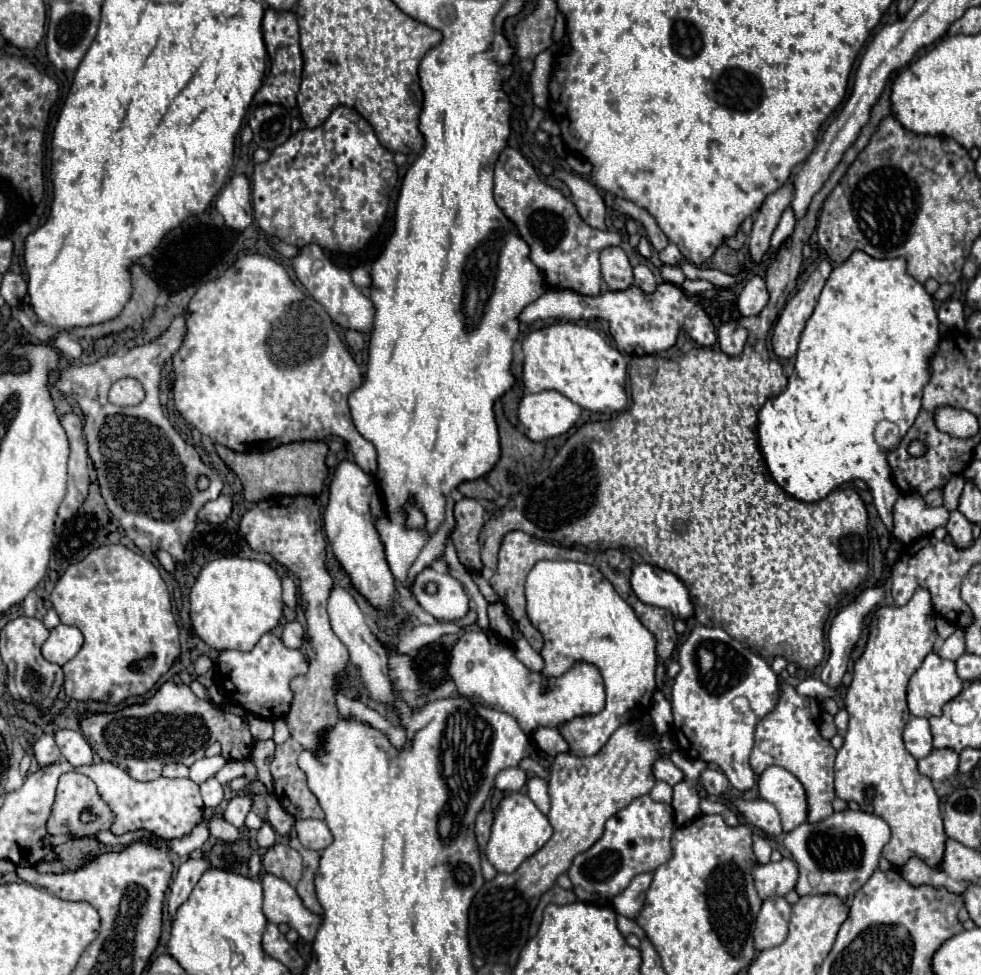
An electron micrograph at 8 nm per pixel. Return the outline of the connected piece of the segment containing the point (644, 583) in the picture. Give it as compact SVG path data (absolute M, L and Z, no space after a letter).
M636 564L632 572L632 588L638 600L650 606L668 610L674 618L692 618L694 606L686 584L662 568L650 564Z

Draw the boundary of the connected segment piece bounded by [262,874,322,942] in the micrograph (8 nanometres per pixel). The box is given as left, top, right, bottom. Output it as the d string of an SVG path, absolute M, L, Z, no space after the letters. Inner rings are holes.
M270 874L262 876L262 888L266 918L274 924L288 924L300 934L302 940L312 942L318 926L322 924L322 918L302 904L298 892L284 880L278 880Z

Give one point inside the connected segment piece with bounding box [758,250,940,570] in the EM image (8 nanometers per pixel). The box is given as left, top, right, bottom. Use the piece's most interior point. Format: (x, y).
(864, 356)

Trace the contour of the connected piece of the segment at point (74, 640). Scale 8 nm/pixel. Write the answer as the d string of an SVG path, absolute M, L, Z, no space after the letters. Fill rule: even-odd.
M58 624L54 630L50 630L50 636L42 646L42 656L52 664L64 666L70 658L78 654L78 650L82 648L82 642L84 638L78 628Z

